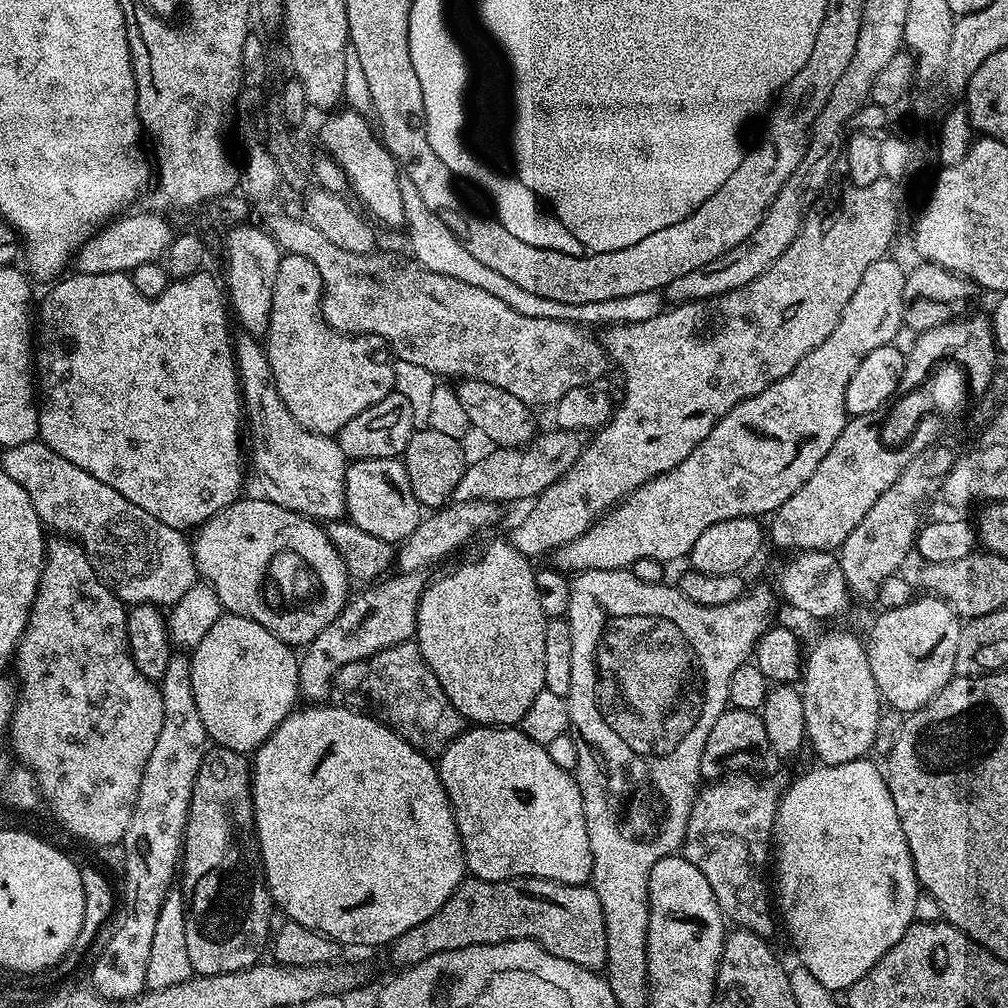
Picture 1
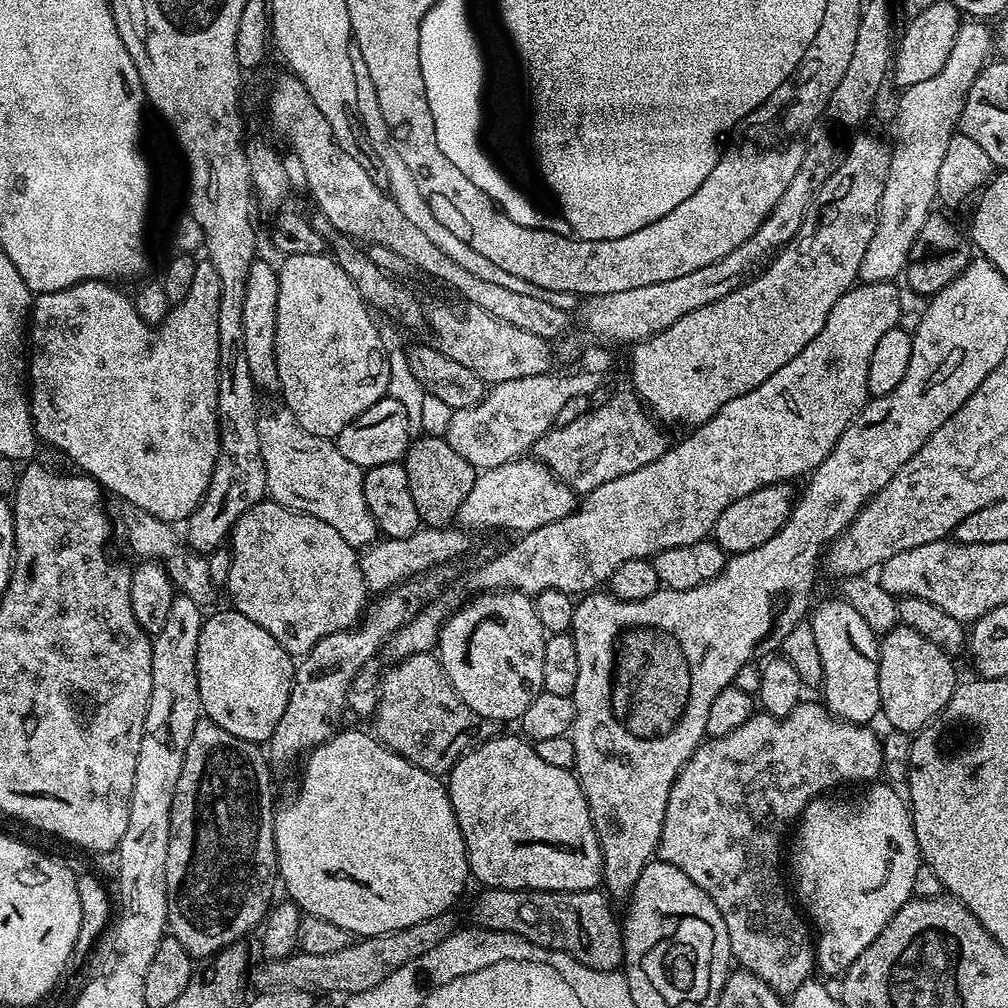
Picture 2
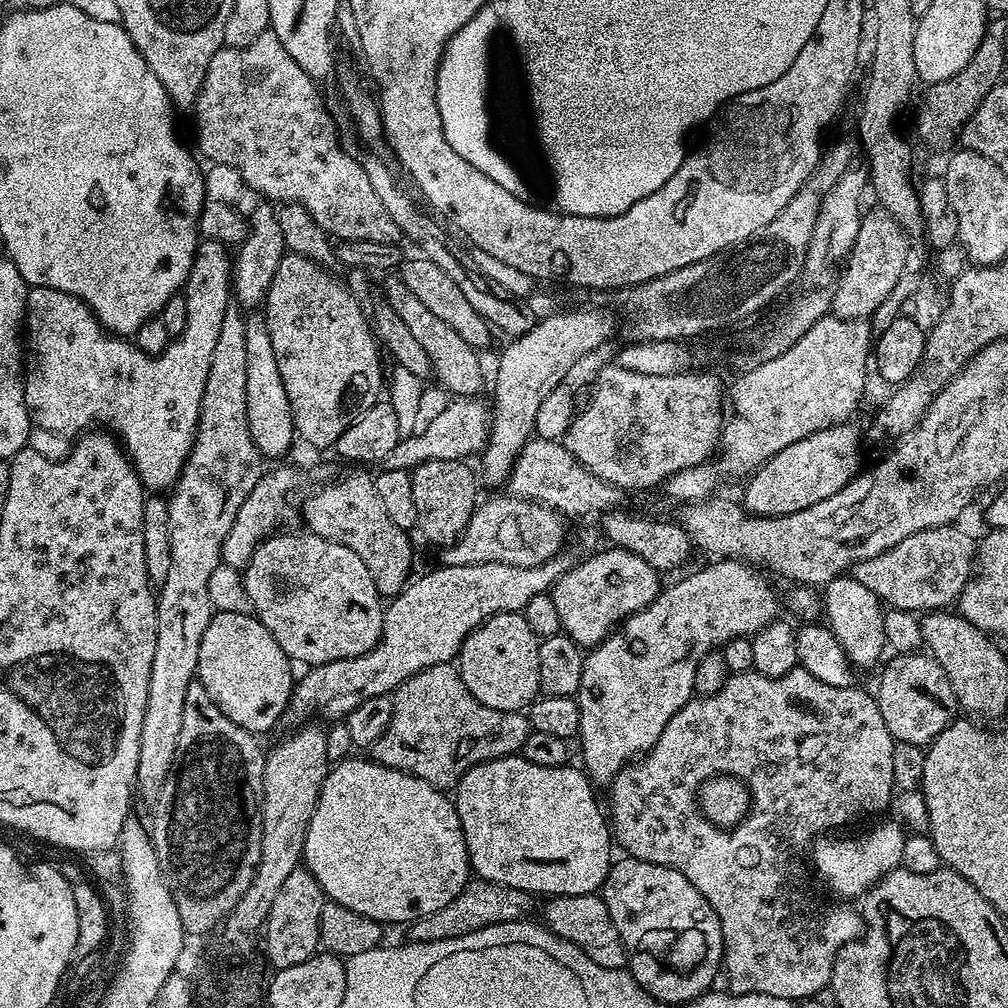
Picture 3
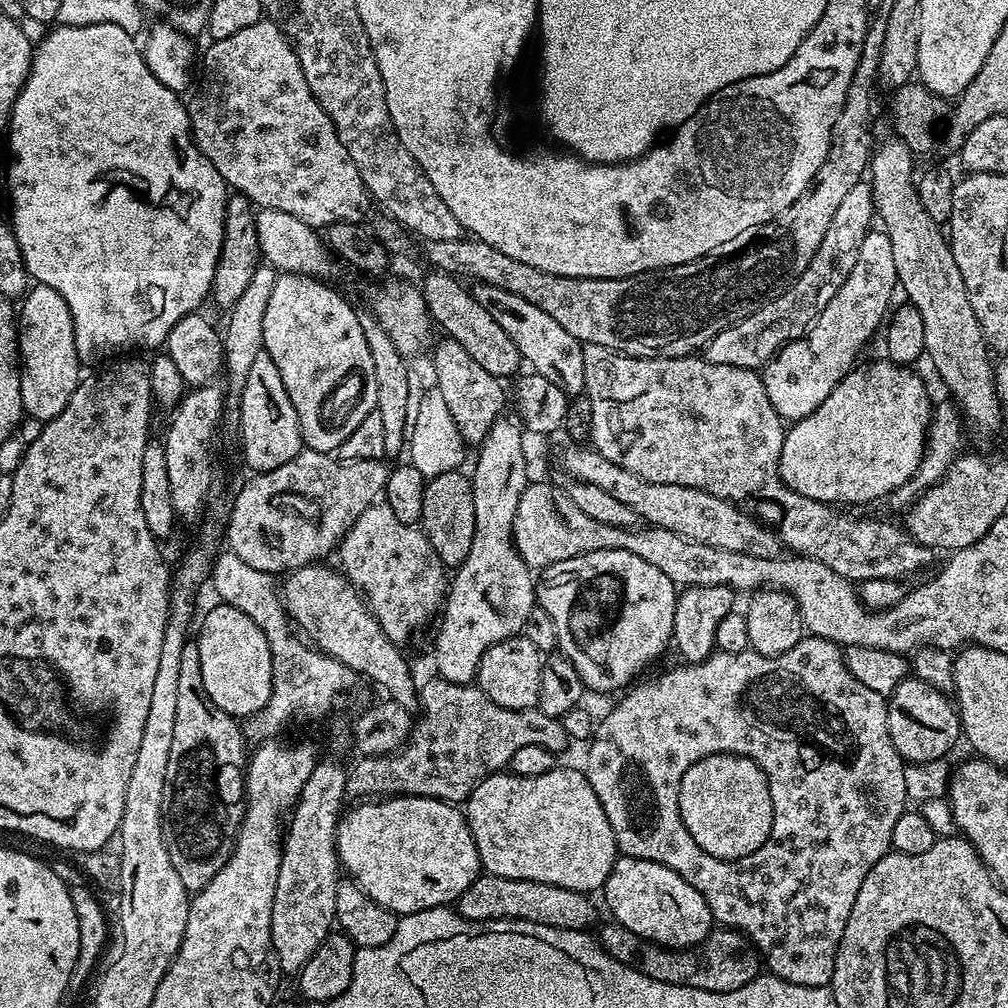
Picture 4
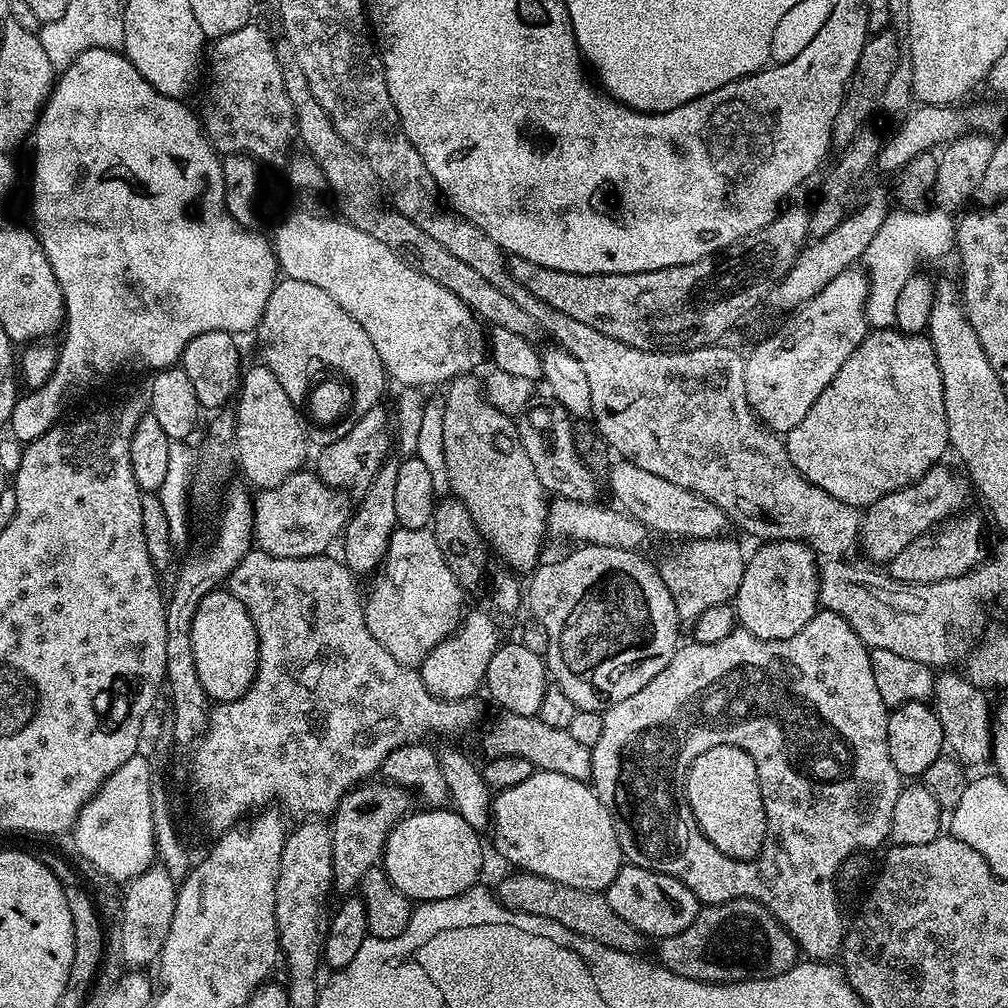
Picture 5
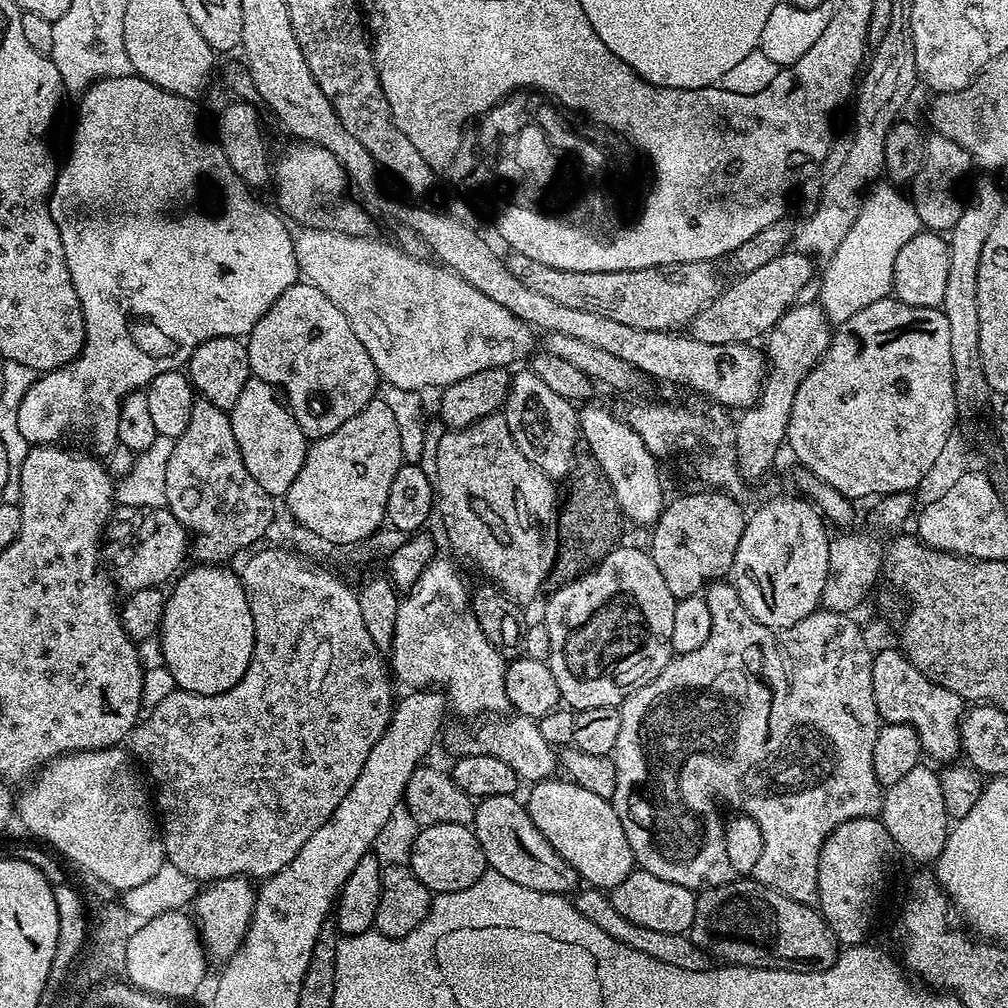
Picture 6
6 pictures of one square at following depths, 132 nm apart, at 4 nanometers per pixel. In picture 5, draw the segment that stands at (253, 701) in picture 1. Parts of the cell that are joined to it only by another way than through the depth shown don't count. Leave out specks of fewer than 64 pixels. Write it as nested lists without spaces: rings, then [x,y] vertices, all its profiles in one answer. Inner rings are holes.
[[[208,592],[202,602],[198,602],[192,641],[194,666],[198,666],[198,682],[202,682],[202,690],[206,690],[209,701],[225,704],[242,698],[242,694],[250,690],[258,666],[258,634],[246,606],[242,606],[242,602],[238,602],[232,592]]]

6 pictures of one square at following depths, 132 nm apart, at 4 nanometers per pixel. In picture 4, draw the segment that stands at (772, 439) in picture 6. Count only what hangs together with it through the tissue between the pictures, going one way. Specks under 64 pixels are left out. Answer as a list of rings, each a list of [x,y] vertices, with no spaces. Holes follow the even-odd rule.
[[[882,230],[868,231],[862,240],[861,252],[858,254],[858,260],[849,277],[846,278],[846,282],[842,283],[838,294],[827,303],[826,308],[817,317],[816,323],[807,331],[807,335],[784,345],[762,368],[766,398],[770,398],[770,406],[780,415],[781,420],[795,422],[814,414],[814,410],[818,410],[818,406],[822,406],[822,402],[826,402],[830,390],[834,390],[834,386],[838,386],[838,382],[842,382],[842,378],[857,367],[856,355],[863,350],[864,343],[875,334],[876,327],[878,327],[878,332],[881,325],[885,323],[890,312],[888,306],[890,294],[897,286],[894,253],[890,250],[890,238]]]

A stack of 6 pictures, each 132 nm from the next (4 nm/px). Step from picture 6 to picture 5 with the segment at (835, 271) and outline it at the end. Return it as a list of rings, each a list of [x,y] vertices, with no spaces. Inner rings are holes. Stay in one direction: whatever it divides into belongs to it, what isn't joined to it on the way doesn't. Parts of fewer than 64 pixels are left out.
[[[939,210],[928,211],[889,211],[878,234],[874,234],[874,240],[864,251],[862,264],[868,277],[868,301],[864,313],[873,329],[891,328],[895,325],[894,309],[898,307],[902,286],[906,286],[908,279],[917,271],[916,260],[912,256],[944,256],[948,251],[953,251],[956,239],[953,217]],[[900,256],[908,257],[900,260]]]

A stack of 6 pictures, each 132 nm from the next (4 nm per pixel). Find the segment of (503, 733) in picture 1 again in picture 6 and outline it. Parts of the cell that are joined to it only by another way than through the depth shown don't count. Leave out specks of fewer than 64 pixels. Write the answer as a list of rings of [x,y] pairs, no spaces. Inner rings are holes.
[[[560,779],[542,780],[531,785],[532,793],[526,799],[530,818],[555,843],[570,866],[578,870],[583,881],[601,890],[616,888],[618,882],[634,870],[630,842],[626,842],[618,814],[611,803],[598,794],[590,794],[590,790],[572,783],[571,779]]]

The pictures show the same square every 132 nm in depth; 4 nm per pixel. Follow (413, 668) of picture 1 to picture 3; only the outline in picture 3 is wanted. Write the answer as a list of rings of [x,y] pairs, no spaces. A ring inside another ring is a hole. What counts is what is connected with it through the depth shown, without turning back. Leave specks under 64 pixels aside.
[[[452,664],[430,666],[418,674],[414,674],[402,686],[392,693],[392,713],[390,726],[386,726],[386,734],[378,738],[370,749],[371,759],[377,764],[402,770],[411,776],[430,782],[430,786],[441,790],[455,789],[456,783],[463,778],[466,770],[478,766],[482,762],[497,760],[503,756],[514,756],[533,732],[532,725],[523,711],[507,712],[494,710],[490,706],[482,706],[470,690],[466,690],[466,682],[462,682],[459,667]]]

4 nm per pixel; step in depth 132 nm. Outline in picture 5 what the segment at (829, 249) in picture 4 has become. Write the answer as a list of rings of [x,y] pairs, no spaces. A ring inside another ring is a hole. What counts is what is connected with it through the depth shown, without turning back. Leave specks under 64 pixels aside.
[[[926,104],[919,105],[915,110],[909,111],[904,117],[904,122],[899,126],[896,134],[888,139],[881,145],[880,152],[876,158],[875,167],[879,172],[892,172],[891,174],[897,173],[901,168],[904,168],[913,160],[914,157],[919,155],[921,152],[931,151],[935,149],[938,144],[943,145],[957,139],[956,136],[960,132],[992,132],[1000,124],[1000,112],[995,108],[994,105],[988,104],[985,108],[980,106],[972,106],[968,108],[960,108],[964,106],[949,106],[949,105],[939,105],[939,104]]]

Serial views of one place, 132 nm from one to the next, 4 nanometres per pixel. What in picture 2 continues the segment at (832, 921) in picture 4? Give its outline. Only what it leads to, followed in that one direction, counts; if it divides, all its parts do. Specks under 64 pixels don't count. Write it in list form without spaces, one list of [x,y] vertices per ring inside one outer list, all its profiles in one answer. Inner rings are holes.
[[[802,702],[797,708],[790,710],[790,714],[782,717],[772,716],[770,713],[760,710],[752,715],[749,720],[742,722],[742,726],[738,726],[730,734],[705,739],[696,747],[692,757],[682,766],[682,770],[672,784],[670,798],[666,802],[664,829],[656,846],[656,856],[666,861],[670,866],[678,866],[678,870],[682,870],[682,874],[686,874],[686,878],[690,878],[690,882],[694,882],[694,886],[701,888],[712,899],[714,906],[718,906],[718,910],[722,914],[722,922],[726,922],[733,961],[743,971],[762,978],[762,982],[766,982],[766,986],[770,986],[778,993],[791,994],[796,992],[798,986],[802,986],[806,981],[813,979],[814,969],[816,968],[816,946],[813,933],[810,931],[805,917],[798,911],[797,905],[795,903],[792,905],[788,901],[788,892],[784,889],[784,880],[780,877],[779,870],[776,869],[780,864],[779,836],[783,834],[784,827],[788,823],[791,825],[799,817],[810,801],[817,799],[821,794],[831,793],[828,792],[831,788],[836,788],[839,784],[856,784],[859,780],[872,782],[881,775],[884,766],[882,750],[880,749],[881,737],[879,735],[875,736],[871,732],[872,730],[871,727],[862,724],[848,724],[844,720],[836,719],[820,702],[816,702],[816,704]]]

